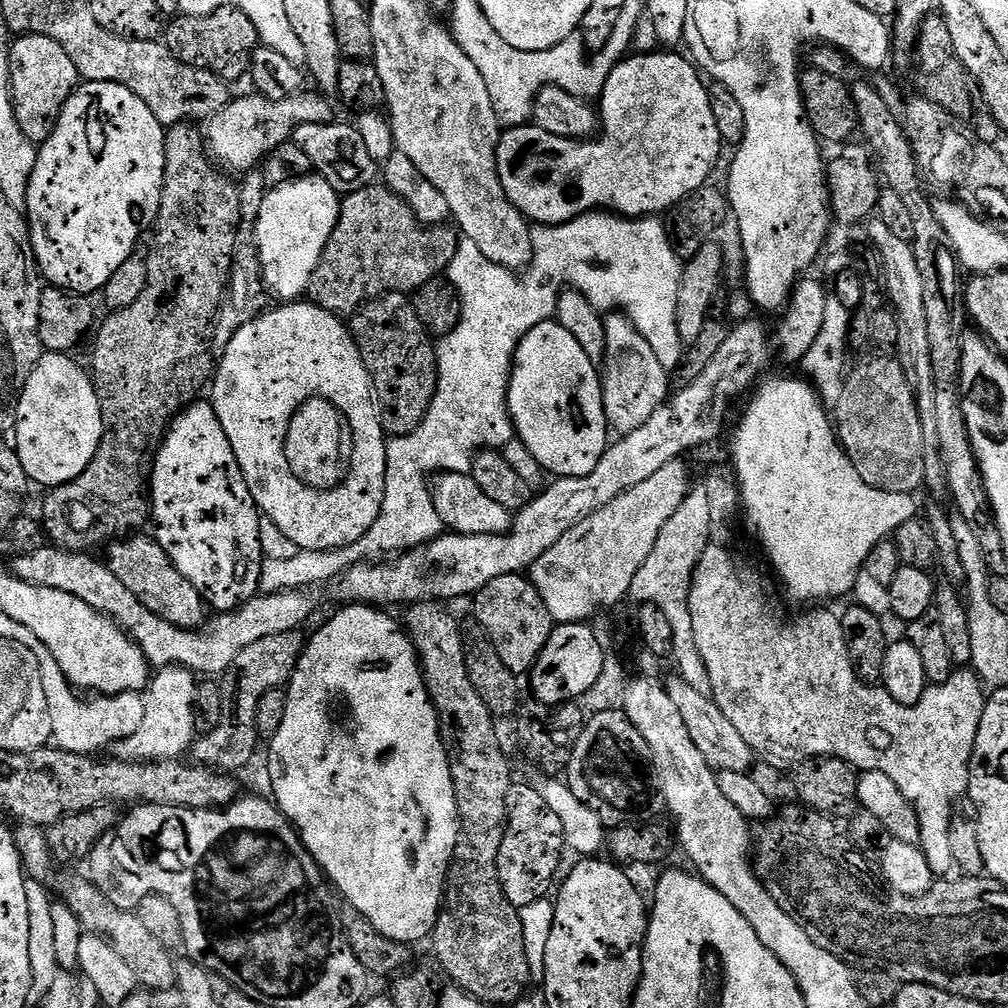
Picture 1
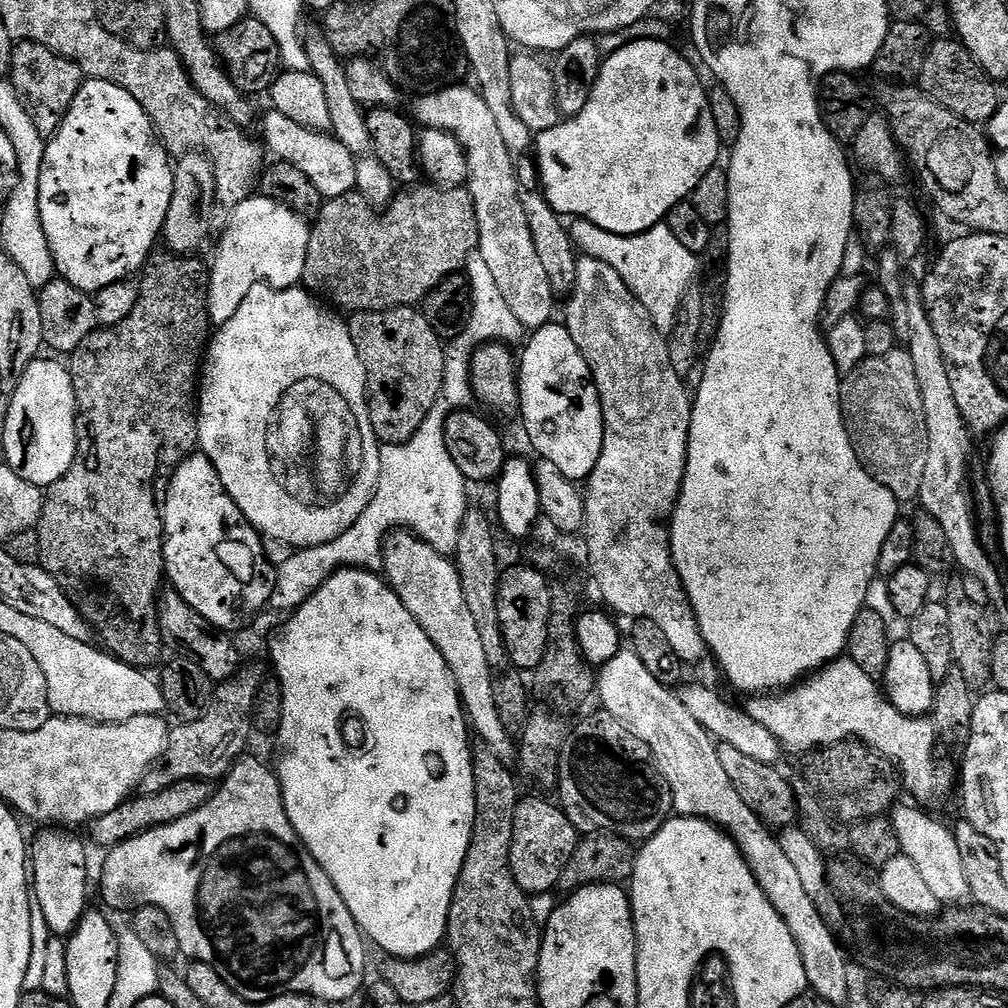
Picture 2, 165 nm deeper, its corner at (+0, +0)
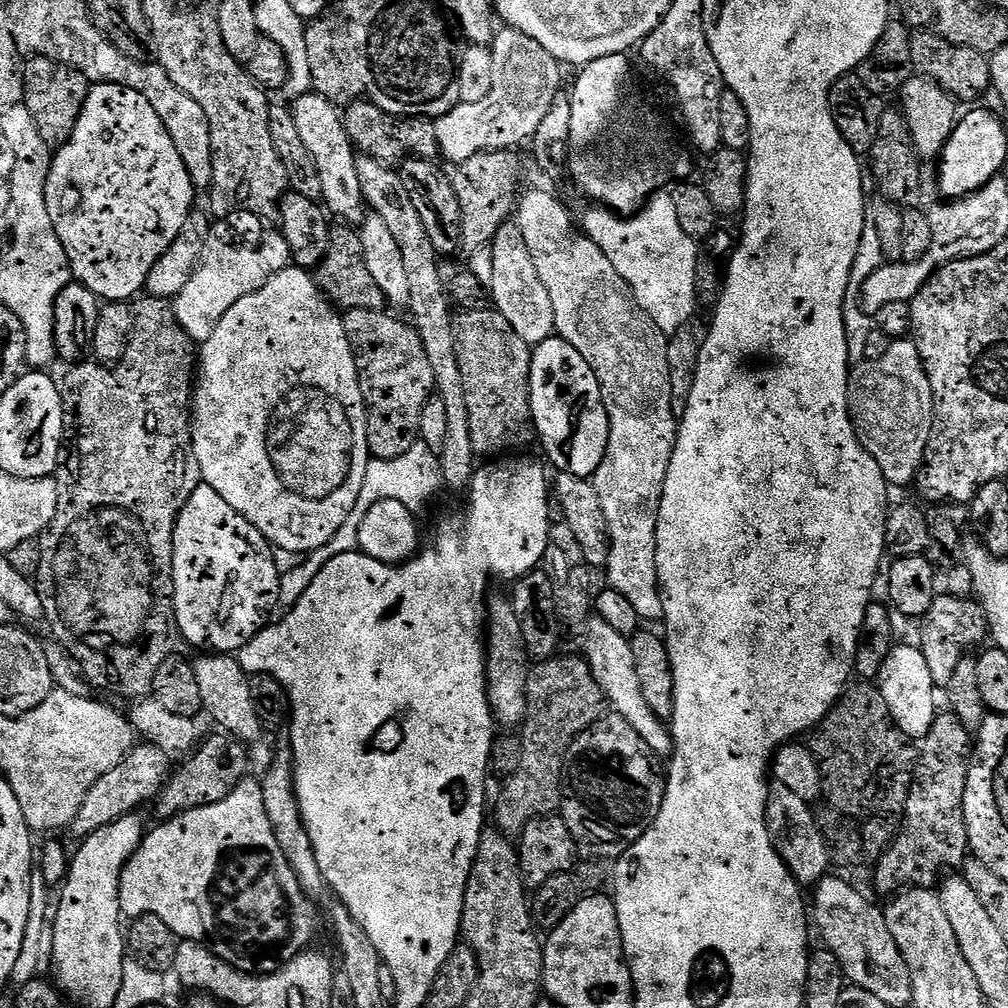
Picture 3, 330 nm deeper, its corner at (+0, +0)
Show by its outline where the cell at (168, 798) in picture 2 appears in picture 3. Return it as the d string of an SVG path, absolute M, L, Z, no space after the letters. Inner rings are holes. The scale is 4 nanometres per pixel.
M216 734L208 741L201 743L187 757L188 760L180 769L173 771L168 777L168 783L156 795L156 820L163 822L202 806L214 806L214 802L222 802L249 775L248 752L243 743L235 736Z

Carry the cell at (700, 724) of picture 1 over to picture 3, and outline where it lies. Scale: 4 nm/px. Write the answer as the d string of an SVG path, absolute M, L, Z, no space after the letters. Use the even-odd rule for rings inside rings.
M778 783L771 785L768 793L768 832L772 835L772 845L777 854L784 859L784 865L801 886L815 886L830 872L828 844L820 831L818 816L812 813L812 808L813 805L798 798L794 790Z

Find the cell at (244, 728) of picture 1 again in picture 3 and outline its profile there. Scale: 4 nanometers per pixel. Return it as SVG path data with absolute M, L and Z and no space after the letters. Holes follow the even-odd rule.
M140 742L131 752L90 786L78 814L72 819L70 832L76 838L83 838L94 834L94 830L102 830L102 826L110 826L118 822L118 818L133 815L144 803L155 801L156 795L168 783L170 767L168 768L169 753L164 752L158 745L151 742Z

